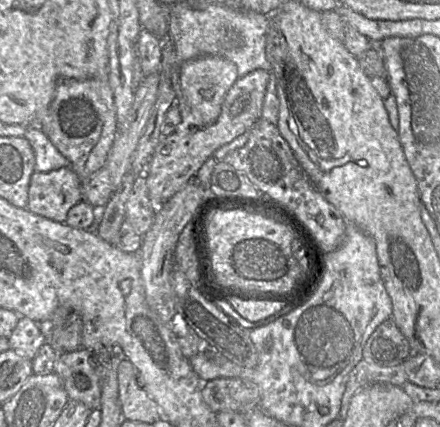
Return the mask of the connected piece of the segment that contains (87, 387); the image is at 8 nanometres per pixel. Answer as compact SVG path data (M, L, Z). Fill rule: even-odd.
M79 348L58 355L53 372L62 380L69 400L79 401L90 410L99 409L100 384L91 351Z

